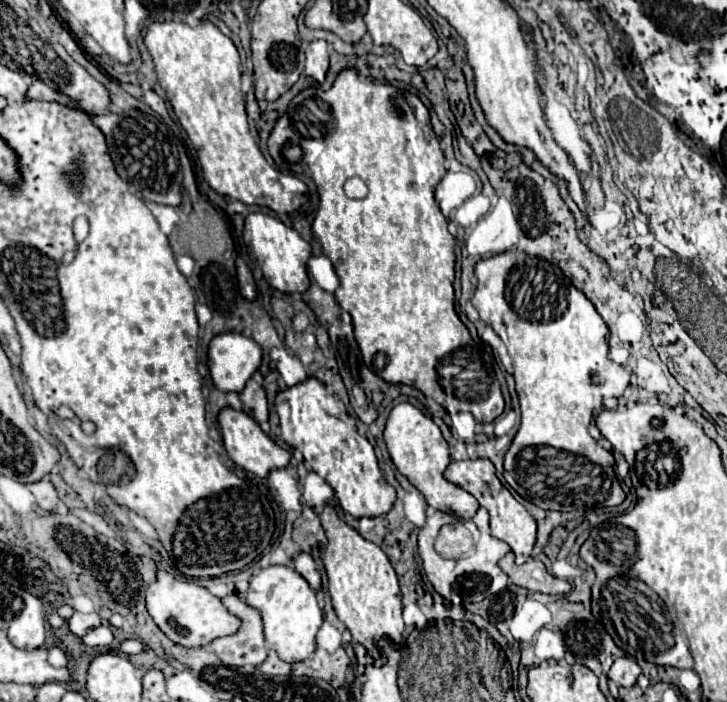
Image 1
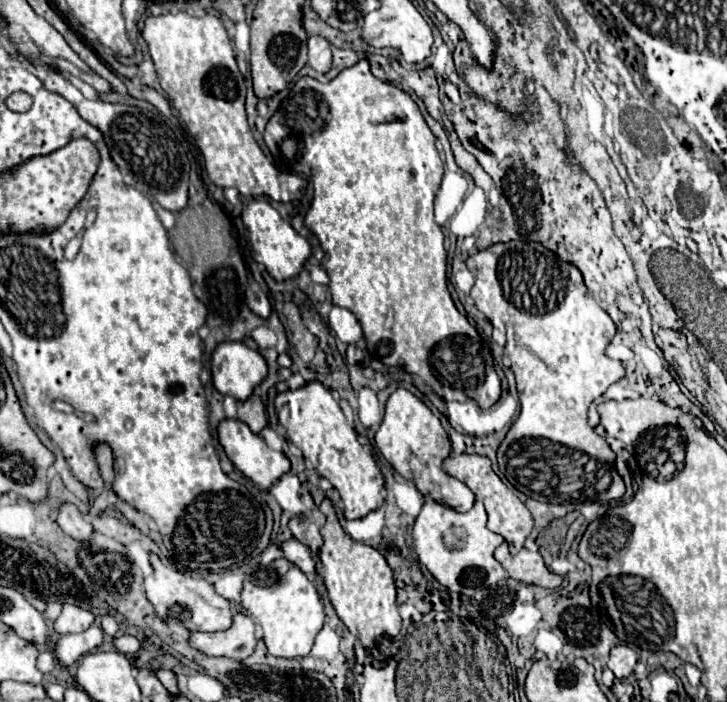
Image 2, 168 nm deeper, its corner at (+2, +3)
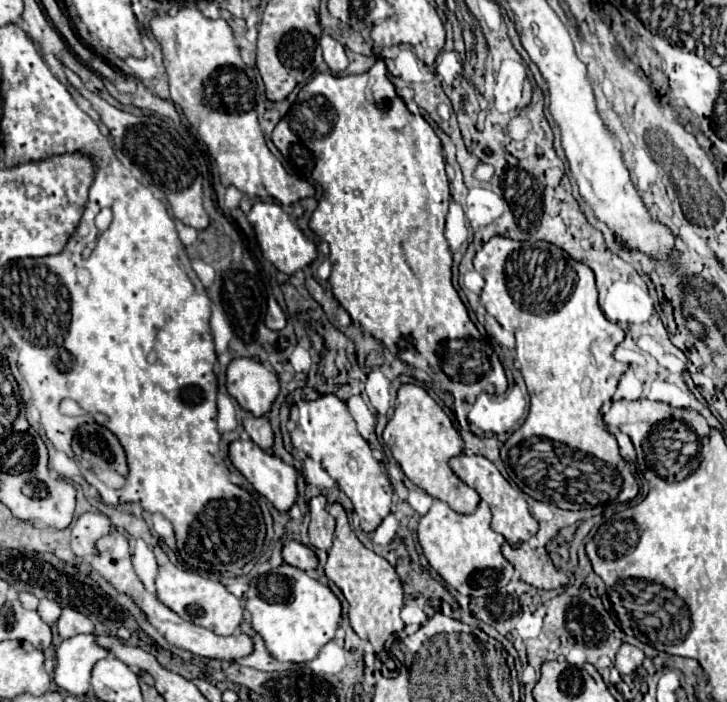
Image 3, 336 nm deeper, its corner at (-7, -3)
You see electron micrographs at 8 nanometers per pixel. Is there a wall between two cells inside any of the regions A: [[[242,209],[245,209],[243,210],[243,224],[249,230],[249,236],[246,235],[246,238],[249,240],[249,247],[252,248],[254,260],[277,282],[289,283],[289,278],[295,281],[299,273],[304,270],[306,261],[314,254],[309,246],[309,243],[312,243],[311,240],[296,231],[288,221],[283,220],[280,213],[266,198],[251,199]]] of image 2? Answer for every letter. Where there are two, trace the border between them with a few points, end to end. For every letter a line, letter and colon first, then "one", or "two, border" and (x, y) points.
A: one

